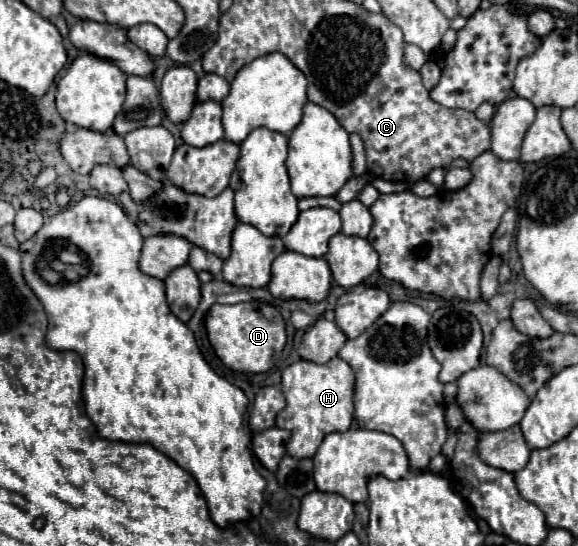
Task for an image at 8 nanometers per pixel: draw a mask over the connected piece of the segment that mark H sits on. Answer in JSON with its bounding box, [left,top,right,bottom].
[276,358,354,458]

